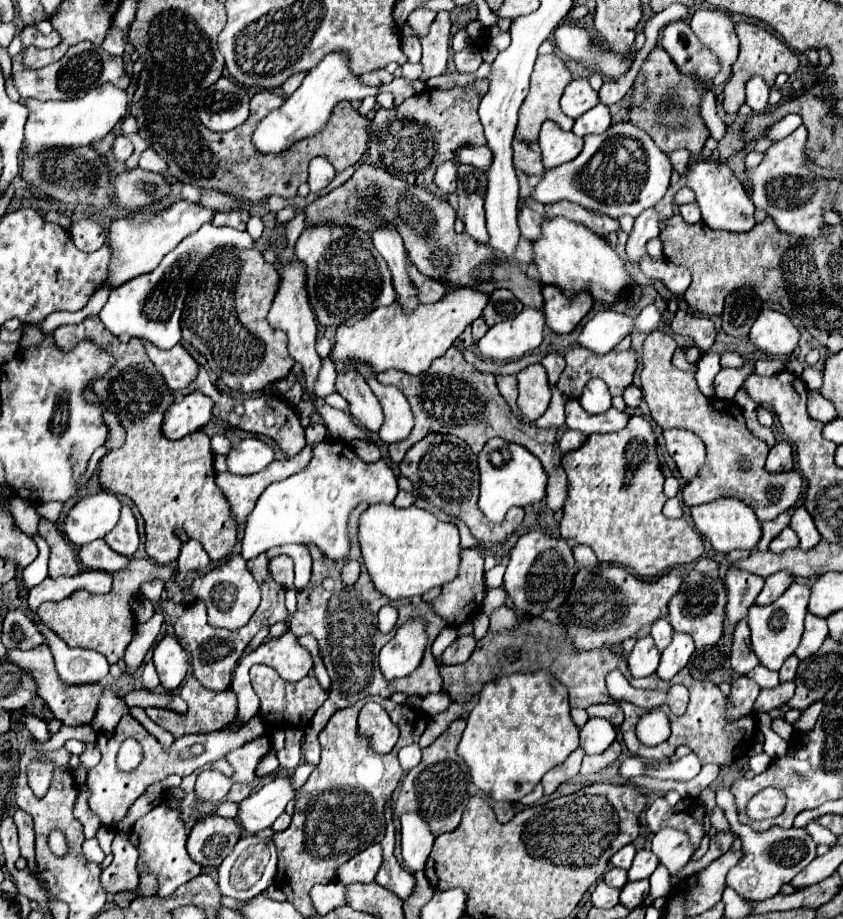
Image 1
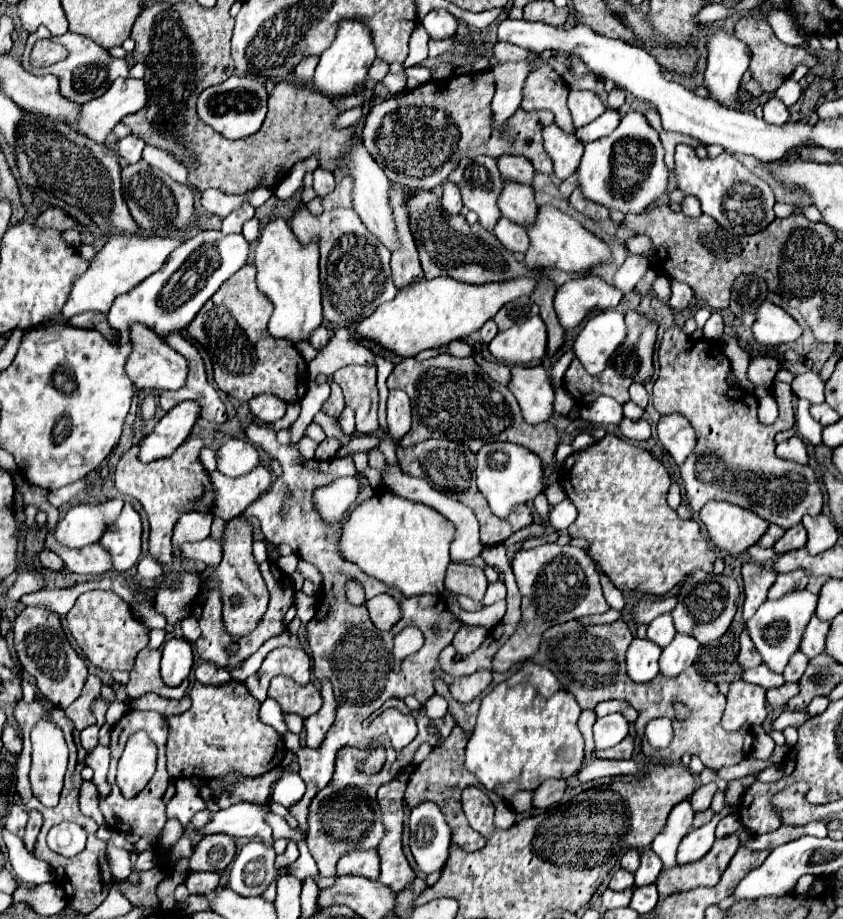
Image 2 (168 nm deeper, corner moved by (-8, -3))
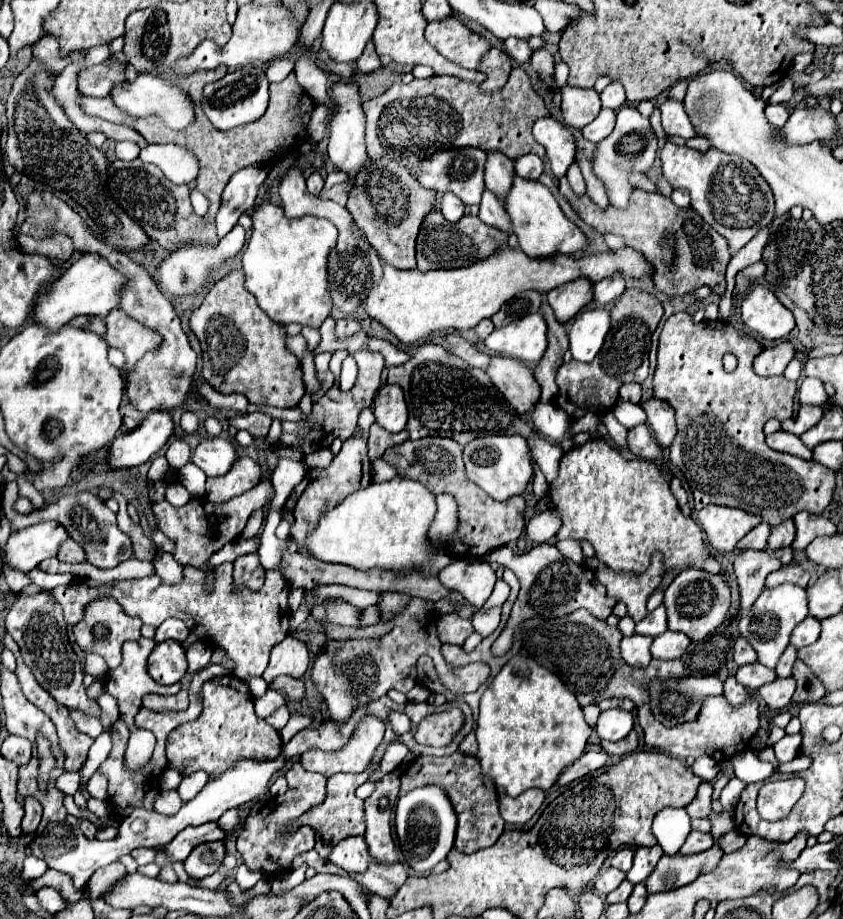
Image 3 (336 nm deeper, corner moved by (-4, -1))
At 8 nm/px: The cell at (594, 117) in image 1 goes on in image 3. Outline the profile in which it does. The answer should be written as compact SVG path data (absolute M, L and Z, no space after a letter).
M602 108L598 118L582 128L582 136L586 140L590 140L590 142L600 142L600 140L604 140L612 132L614 122L616 122L616 112L608 110L608 108Z

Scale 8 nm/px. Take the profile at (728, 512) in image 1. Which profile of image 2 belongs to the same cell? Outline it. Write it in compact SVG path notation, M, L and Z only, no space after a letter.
M708 502L700 510L700 520L710 534L710 540L730 554L748 550L768 530L768 522L764 522L764 518L732 502Z

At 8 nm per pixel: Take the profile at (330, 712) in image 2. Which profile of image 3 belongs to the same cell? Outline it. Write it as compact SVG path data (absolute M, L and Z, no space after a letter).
M366 714L360 718L352 738L344 748L340 748L338 752L310 750L300 756L300 764L308 772L320 772L326 778L334 776L336 772L361 773L370 764L370 756L374 754L374 750L380 746L384 728L384 720Z

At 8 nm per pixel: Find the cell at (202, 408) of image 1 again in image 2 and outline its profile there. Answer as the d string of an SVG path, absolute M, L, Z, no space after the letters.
M186 400L174 406L166 416L154 426L152 434L142 440L140 460L152 462L158 458L172 456L174 450L186 442L196 420L200 418L200 406L196 402Z

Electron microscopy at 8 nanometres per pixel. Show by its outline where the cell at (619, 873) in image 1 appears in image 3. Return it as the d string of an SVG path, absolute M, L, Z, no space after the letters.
M608 868L606 872L602 872L600 876L596 876L594 880L594 890L602 896L610 894L612 890L616 890L620 886L620 882L626 878L626 874L622 870L616 870L616 868Z

